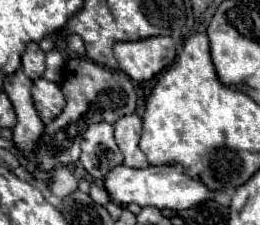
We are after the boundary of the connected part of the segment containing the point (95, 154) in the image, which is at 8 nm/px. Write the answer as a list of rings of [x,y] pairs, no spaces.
[[[102,121],[88,127],[82,141],[80,163],[96,181],[102,181],[108,169],[124,163],[124,157],[114,141],[114,127],[110,123]]]

